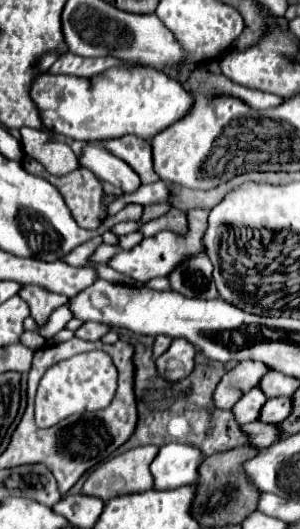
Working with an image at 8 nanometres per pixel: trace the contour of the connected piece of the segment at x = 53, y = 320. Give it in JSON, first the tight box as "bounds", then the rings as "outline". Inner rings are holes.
{"bounds":[25,305,71,339],"outline":[[[63,305],[63,307],[55,309],[55,311],[51,313],[51,317],[49,317],[43,325],[35,323],[33,317],[27,317],[27,319],[25,319],[25,329],[27,329],[27,331],[33,331],[33,333],[37,333],[37,335],[41,335],[41,337],[47,339],[47,337],[53,337],[55,333],[59,333],[69,319],[71,319],[71,311],[67,309],[67,305]]]}

